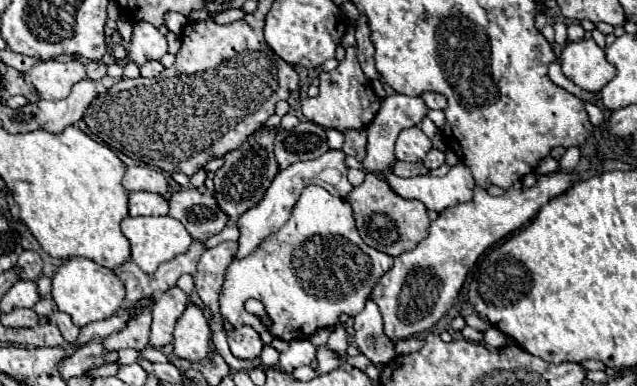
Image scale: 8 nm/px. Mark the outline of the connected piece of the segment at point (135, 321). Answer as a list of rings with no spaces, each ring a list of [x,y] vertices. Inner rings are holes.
[[[145,310],[143,314],[133,316],[121,332],[107,336],[103,340],[103,346],[107,352],[121,348],[143,350],[149,346],[149,326],[151,326],[151,312]]]

